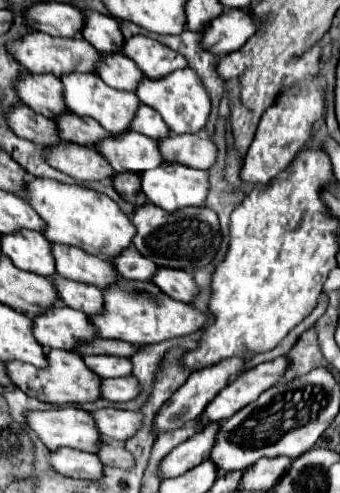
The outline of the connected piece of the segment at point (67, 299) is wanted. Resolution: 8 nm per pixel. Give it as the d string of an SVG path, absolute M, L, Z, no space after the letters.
M57 273L51 279L59 289L59 299L67 307L83 311L89 317L99 315L103 311L103 293L97 287L85 285L85 283L75 283L69 279L61 279Z

